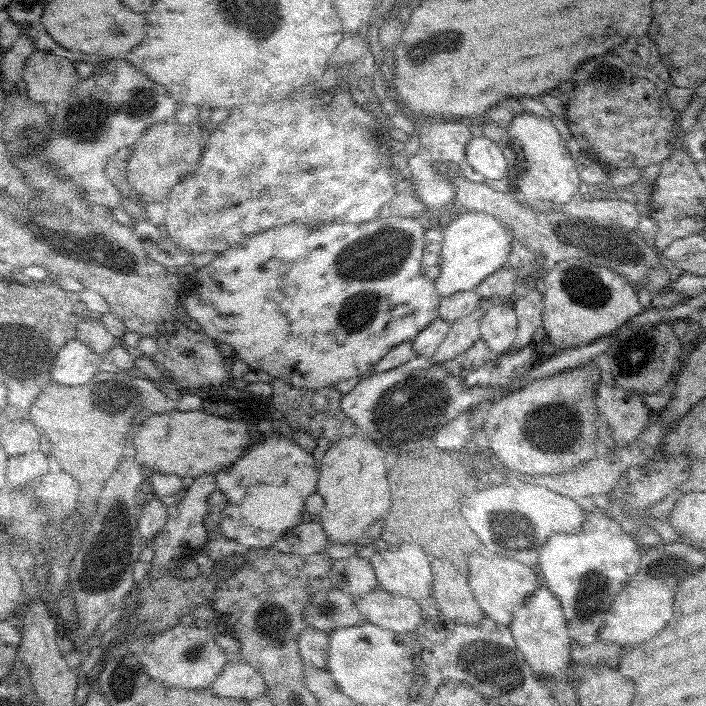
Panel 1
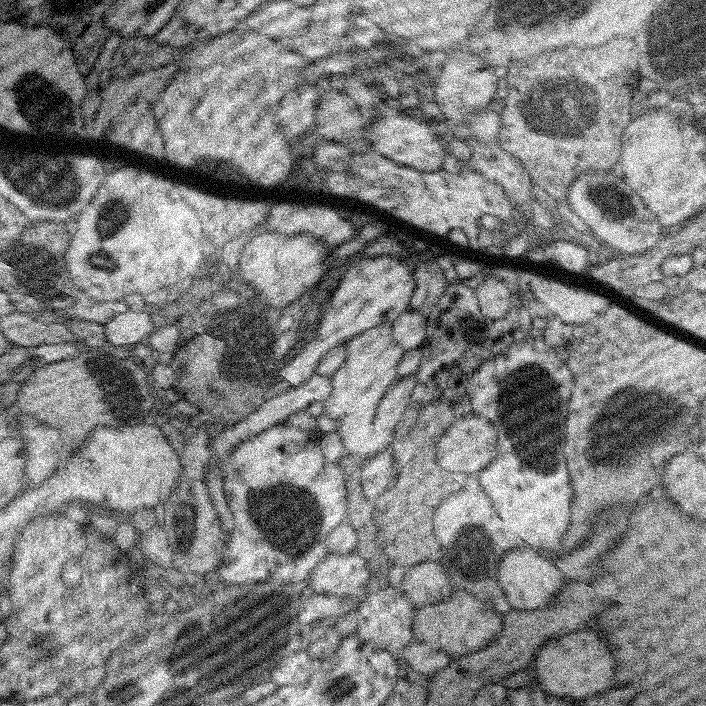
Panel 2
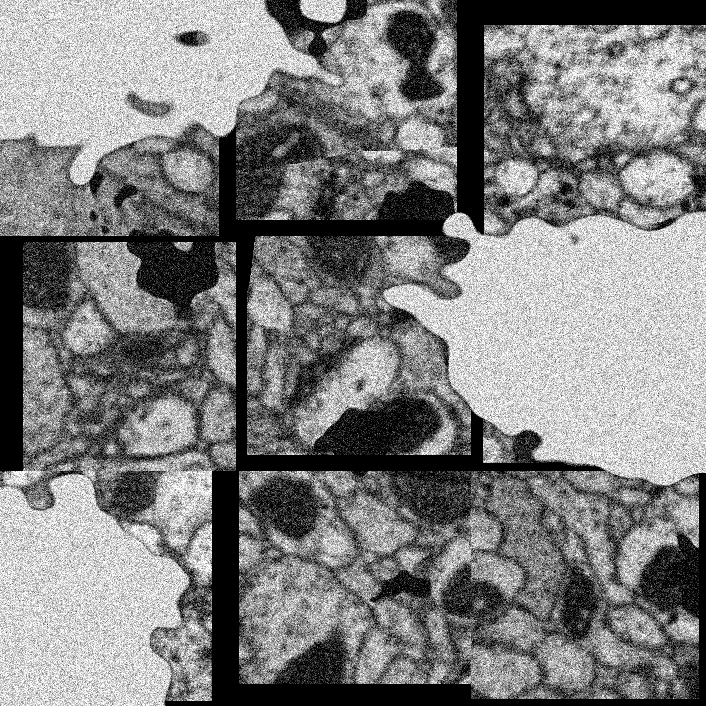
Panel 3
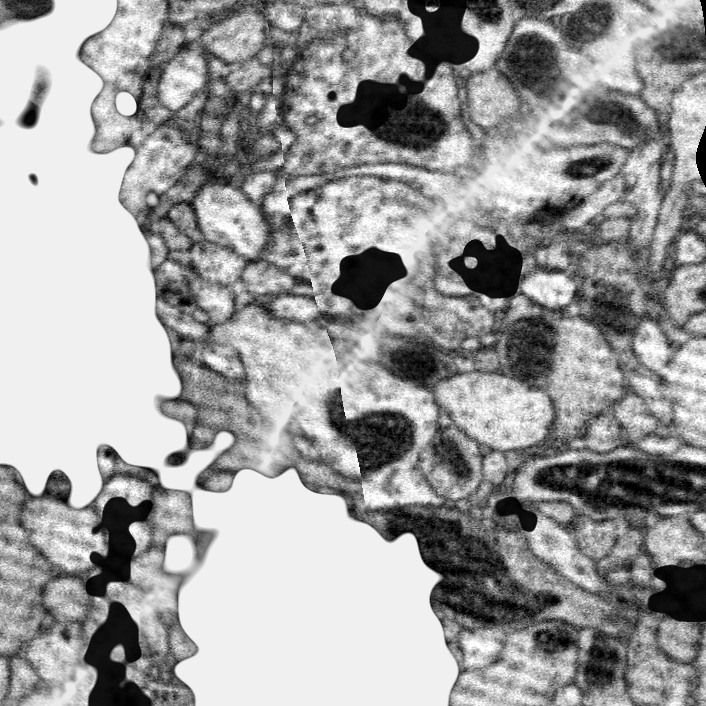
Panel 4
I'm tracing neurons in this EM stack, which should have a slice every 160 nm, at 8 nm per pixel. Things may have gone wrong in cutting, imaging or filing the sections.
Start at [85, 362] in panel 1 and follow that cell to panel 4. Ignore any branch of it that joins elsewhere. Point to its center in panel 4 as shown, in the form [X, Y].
[552, 290]

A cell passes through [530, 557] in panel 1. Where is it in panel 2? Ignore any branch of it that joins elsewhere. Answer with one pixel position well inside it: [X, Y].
[474, 529]

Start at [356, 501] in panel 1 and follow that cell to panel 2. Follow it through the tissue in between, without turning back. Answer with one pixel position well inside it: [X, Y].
[370, 368]

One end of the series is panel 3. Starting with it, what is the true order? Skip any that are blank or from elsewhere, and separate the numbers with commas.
3, 2, 4, 1

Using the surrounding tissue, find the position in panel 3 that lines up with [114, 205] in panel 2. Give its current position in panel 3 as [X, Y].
[412, 30]

